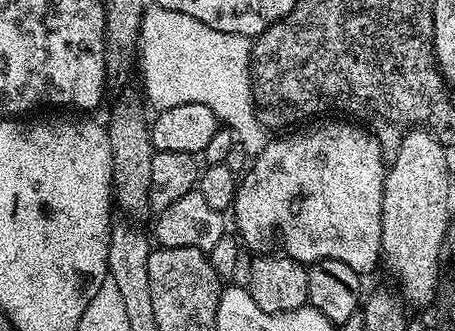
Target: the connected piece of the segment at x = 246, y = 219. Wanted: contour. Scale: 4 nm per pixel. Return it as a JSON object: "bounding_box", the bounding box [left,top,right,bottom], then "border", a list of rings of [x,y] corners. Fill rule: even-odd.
{"bounding_box":[231,120,386,276],"border":[[[344,120],[348,122],[324,122],[321,126],[312,126],[309,130],[300,130],[297,134],[288,134],[292,132],[284,132],[279,136],[273,137],[266,144],[266,148],[262,148],[262,152],[260,154],[255,155],[251,159],[250,165],[243,171],[242,177],[239,179],[237,188],[236,188],[236,199],[232,201],[232,209],[231,213],[233,215],[236,214],[236,226],[240,229],[240,234],[238,233],[238,238],[241,243],[245,247],[248,246],[252,250],[252,252],[280,252],[287,254],[288,257],[295,260],[295,262],[302,262],[305,264],[311,264],[317,262],[318,260],[342,260],[342,264],[350,264],[350,268],[354,268],[354,272],[358,272],[362,276],[368,276],[368,273],[371,272],[375,266],[378,266],[378,263],[381,261],[380,257],[380,241],[382,240],[382,196],[384,195],[384,176],[386,173],[386,159],[384,153],[382,152],[382,148],[380,147],[380,142],[376,139],[376,137],[369,132],[363,125],[357,124],[352,120]]]}

